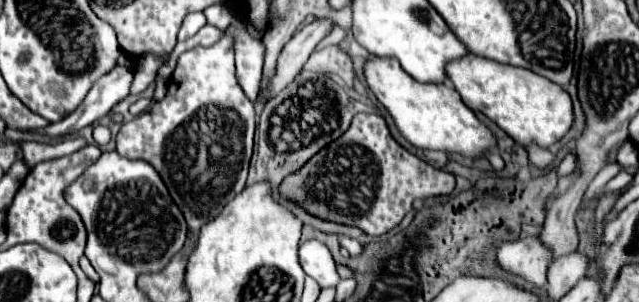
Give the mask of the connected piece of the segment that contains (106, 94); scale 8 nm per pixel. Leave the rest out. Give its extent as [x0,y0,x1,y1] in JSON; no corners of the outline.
[24,66,132,138]

